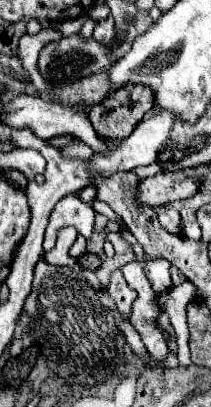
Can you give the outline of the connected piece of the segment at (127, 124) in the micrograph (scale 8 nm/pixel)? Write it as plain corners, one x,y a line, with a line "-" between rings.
127,83
107,97
93,105
89,111
89,119
99,135
109,139
123,139
127,137
135,125
149,113
155,105
155,95
151,87

